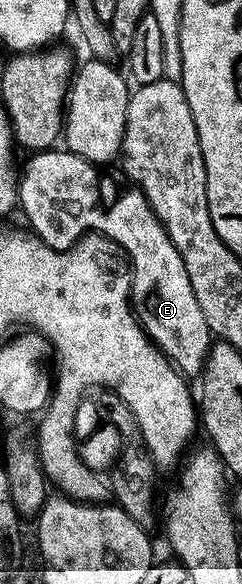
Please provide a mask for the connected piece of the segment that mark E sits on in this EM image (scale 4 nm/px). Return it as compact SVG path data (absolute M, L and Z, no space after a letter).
M50 149L32 154L24 167L22 165L20 168L18 176L18 204L21 213L24 213L31 223L30 228L34 234L47 246L57 251L68 251L88 233L107 236L119 244L131 268L133 276L131 302L133 314L140 321L141 328L182 375L200 376L205 370L205 357L211 346L211 332L203 317L203 309L199 309L199 301L195 301L195 289L191 289L191 281L187 277L183 257L179 257L171 237L167 237L161 222L149 208L143 192L134 186L122 190L115 176L107 173L100 177L98 171L100 170L85 158L64 149Z

